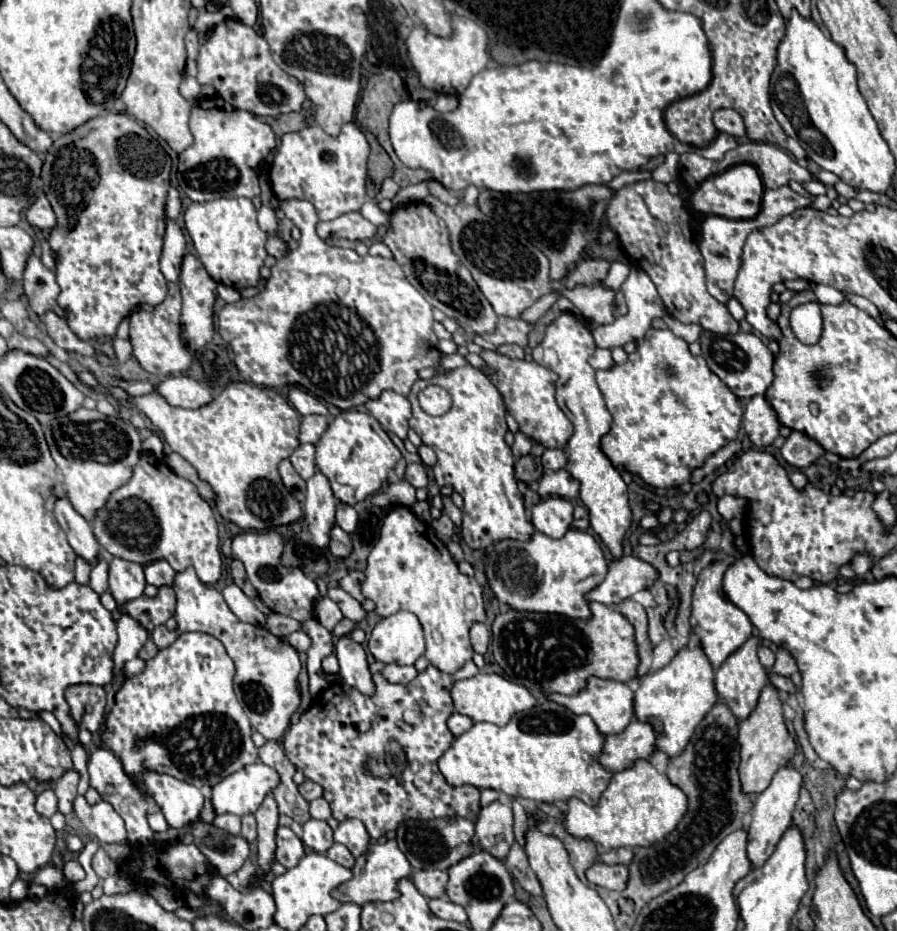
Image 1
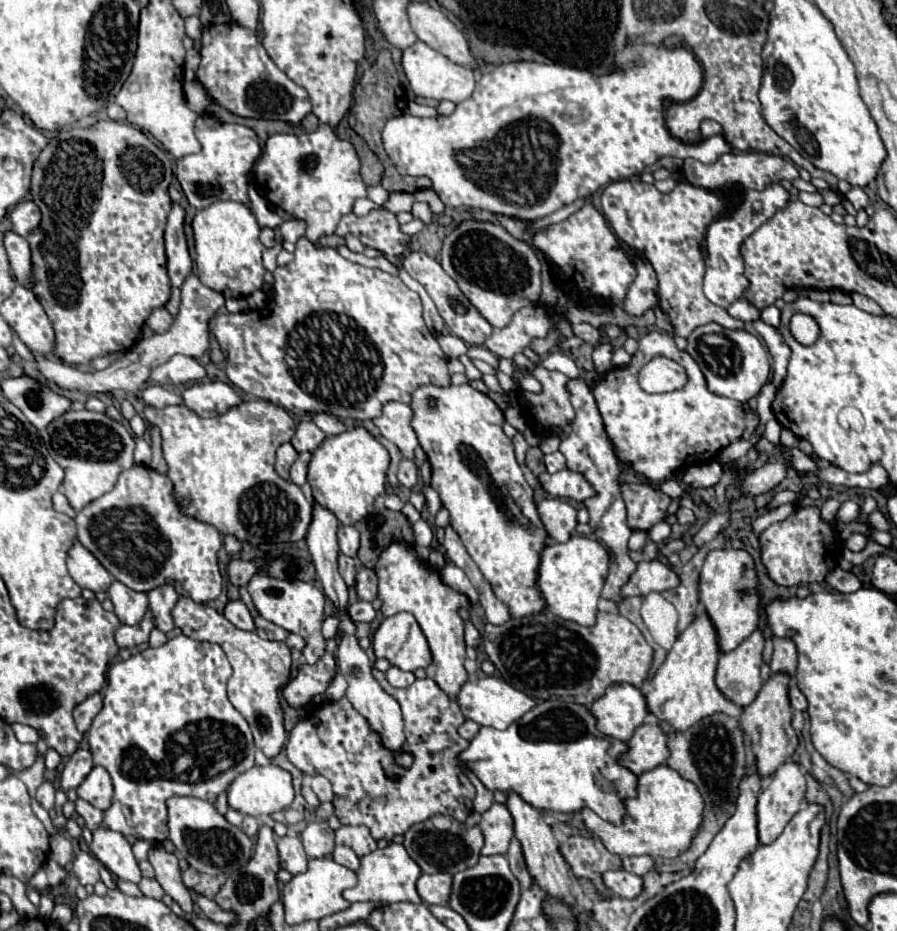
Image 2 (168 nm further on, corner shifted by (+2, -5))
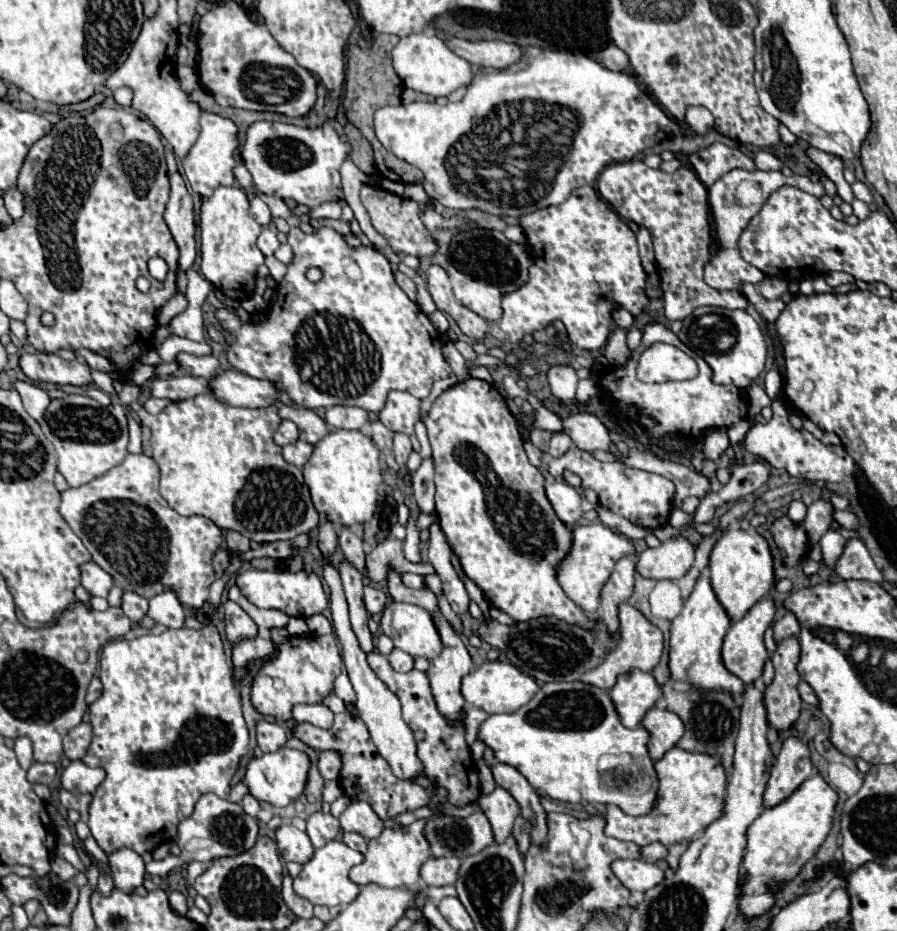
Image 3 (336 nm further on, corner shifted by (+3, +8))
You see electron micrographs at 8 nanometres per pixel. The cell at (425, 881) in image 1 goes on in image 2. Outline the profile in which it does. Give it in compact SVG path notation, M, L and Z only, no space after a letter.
M422 873L416 883L416 889L426 905L448 905L448 897L452 891L452 875Z

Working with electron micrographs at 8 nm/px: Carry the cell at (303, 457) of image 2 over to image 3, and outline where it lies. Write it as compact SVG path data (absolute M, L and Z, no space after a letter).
M297 440L297 444L287 444L283 448L283 458L289 462L289 464L295 464L299 468L303 468L303 464L307 462L307 458L311 456L313 452L313 446L305 440Z

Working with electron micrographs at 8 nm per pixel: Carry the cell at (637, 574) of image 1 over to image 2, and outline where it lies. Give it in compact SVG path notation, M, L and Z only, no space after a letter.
M642 561L638 563L628 583L620 589L620 597L622 599L636 597L636 595L644 597L646 593L652 591L662 593L666 589L674 589L676 585L678 585L678 577L670 567L666 567L660 561Z

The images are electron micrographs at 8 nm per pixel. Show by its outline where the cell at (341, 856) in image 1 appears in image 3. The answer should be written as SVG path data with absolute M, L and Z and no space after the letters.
M345 832L343 834L343 842L349 846L349 848L353 848L353 850L357 850L357 852L367 852L367 840L361 836L361 834L357 834L357 832Z

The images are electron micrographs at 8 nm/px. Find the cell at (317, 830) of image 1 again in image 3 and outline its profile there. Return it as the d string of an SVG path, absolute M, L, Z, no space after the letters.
M315 812L307 818L307 834L309 834L315 848L321 848L329 840L335 840L339 836L339 830L341 830L339 820L331 814Z

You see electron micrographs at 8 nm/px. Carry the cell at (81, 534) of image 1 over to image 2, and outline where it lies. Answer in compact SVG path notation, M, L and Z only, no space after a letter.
M74 541L74 545L70 547L68 571L80 587L86 587L94 593L104 591L114 581L114 577L110 577L102 563L80 541Z

